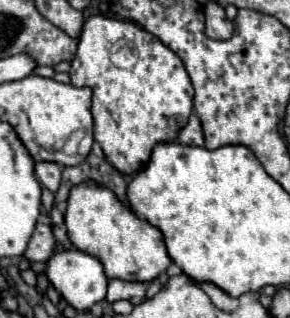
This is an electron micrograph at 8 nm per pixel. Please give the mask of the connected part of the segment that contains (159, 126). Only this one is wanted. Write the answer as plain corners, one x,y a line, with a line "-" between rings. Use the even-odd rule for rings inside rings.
89,17
83,25
69,77
75,87
93,89
95,141
119,173
135,173
157,143
175,141
193,111
193,85
183,61
165,43
131,21
-
117,39
131,39
137,47
139,59
131,69
119,69
109,59
109,47

